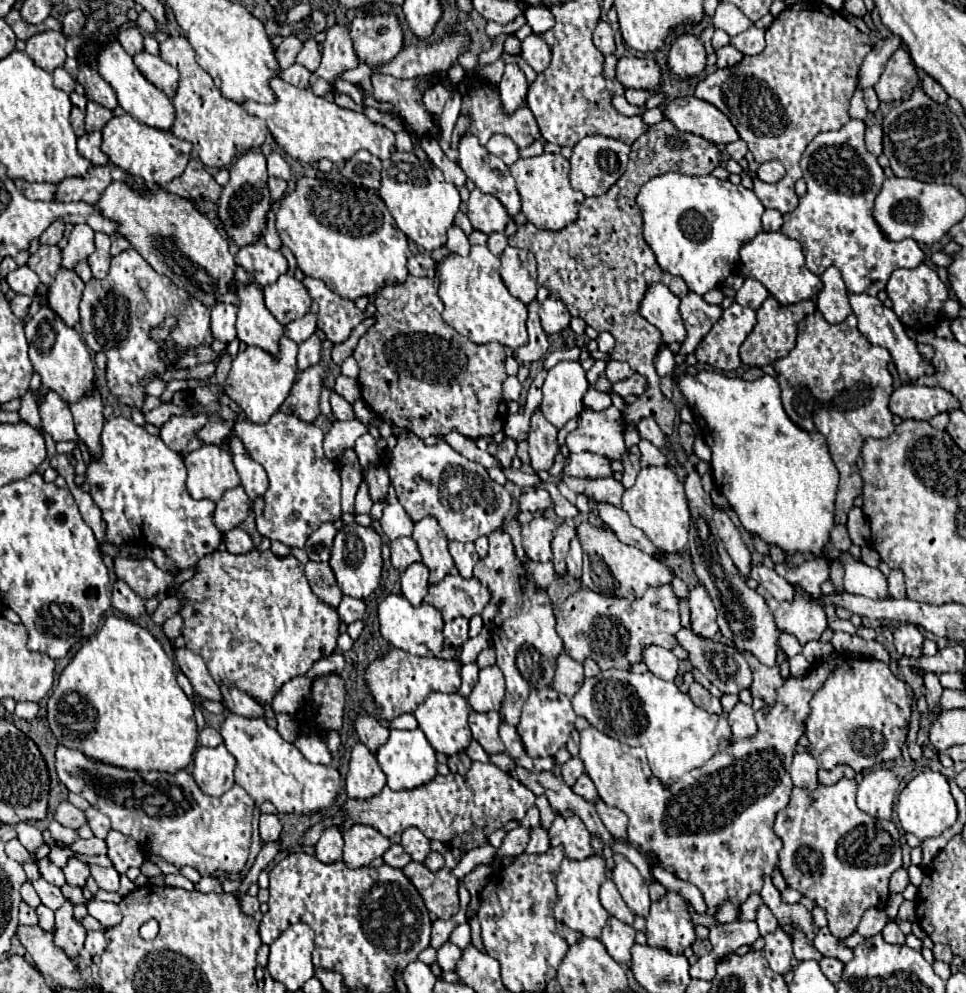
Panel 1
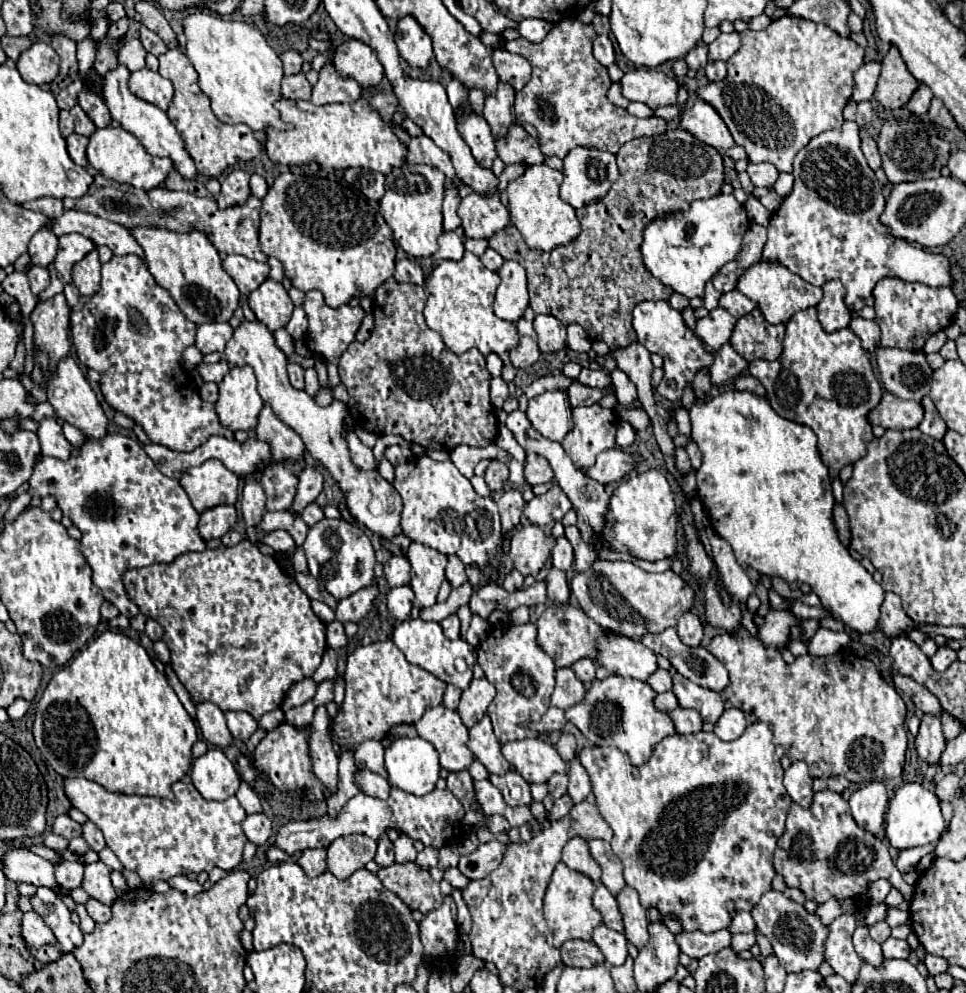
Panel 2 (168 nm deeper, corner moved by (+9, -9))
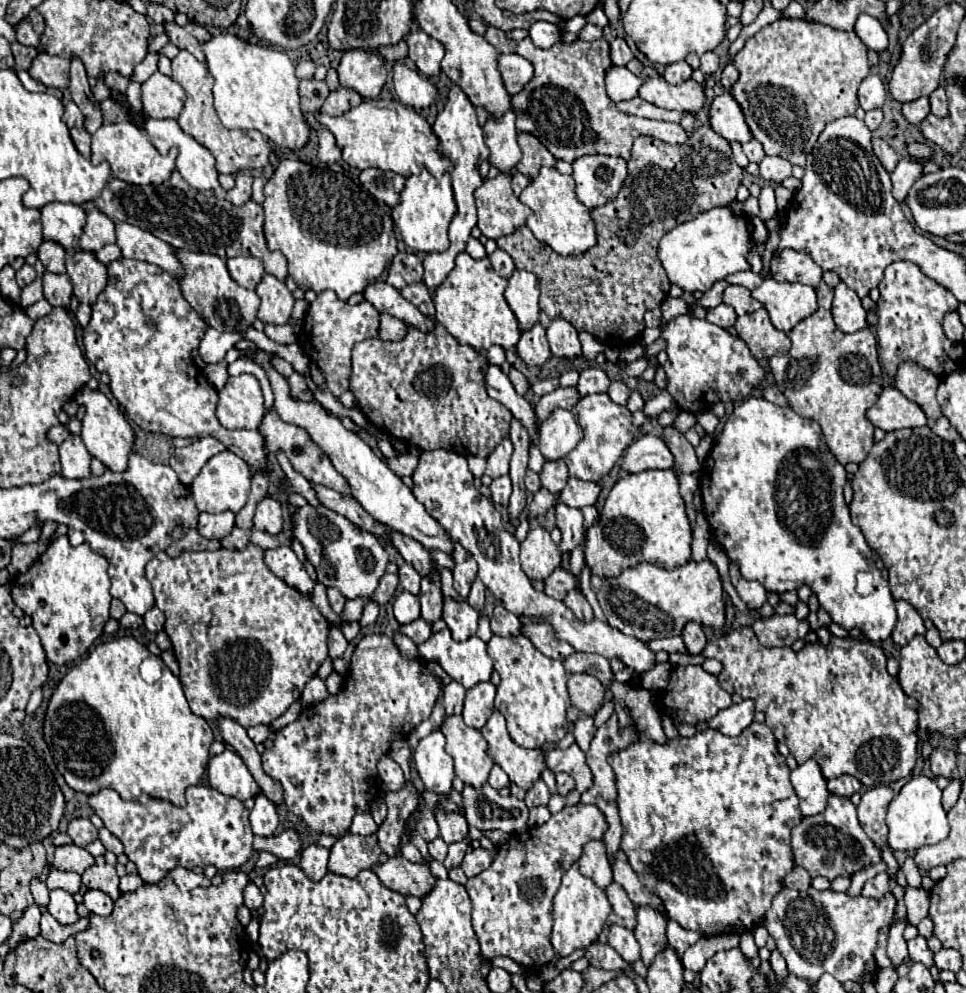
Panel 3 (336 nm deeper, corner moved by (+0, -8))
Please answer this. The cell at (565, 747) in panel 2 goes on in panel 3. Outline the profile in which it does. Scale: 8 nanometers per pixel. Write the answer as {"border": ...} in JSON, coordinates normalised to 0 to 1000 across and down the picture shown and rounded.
{"border":[[[511,715],[503,731],[497,735],[505,747],[505,757],[509,765],[526,779],[526,783],[540,796],[549,796],[563,775],[563,759],[576,752],[575,748],[565,748],[561,753],[547,755],[536,751],[526,735],[522,721]]]}

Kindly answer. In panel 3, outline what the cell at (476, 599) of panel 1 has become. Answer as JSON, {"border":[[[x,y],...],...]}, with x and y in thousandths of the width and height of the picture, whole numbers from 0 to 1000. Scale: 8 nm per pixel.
{"border":[[[576,572],[573,578],[571,578],[567,584],[563,584],[563,596],[565,596],[567,600],[580,602],[580,604],[584,604],[586,598],[588,598],[590,594],[598,592],[598,590],[600,590],[598,580],[588,578],[584,572]]]}

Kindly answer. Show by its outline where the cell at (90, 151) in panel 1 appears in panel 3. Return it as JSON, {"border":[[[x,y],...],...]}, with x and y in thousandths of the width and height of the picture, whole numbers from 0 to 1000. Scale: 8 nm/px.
{"border":[[[75,129],[75,131],[72,131],[72,137],[75,137],[75,141],[77,141],[79,151],[81,151],[87,159],[93,159],[93,135],[91,135],[87,129]]]}

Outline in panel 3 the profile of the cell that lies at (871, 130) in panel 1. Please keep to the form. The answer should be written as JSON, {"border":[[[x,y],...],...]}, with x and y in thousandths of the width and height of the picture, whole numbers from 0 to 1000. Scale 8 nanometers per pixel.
{"border":[[[905,139],[903,141],[903,147],[905,147],[905,155],[909,157],[909,161],[913,163],[913,167],[917,169],[917,173],[923,173],[932,161],[932,157],[913,141],[913,139]]]}

